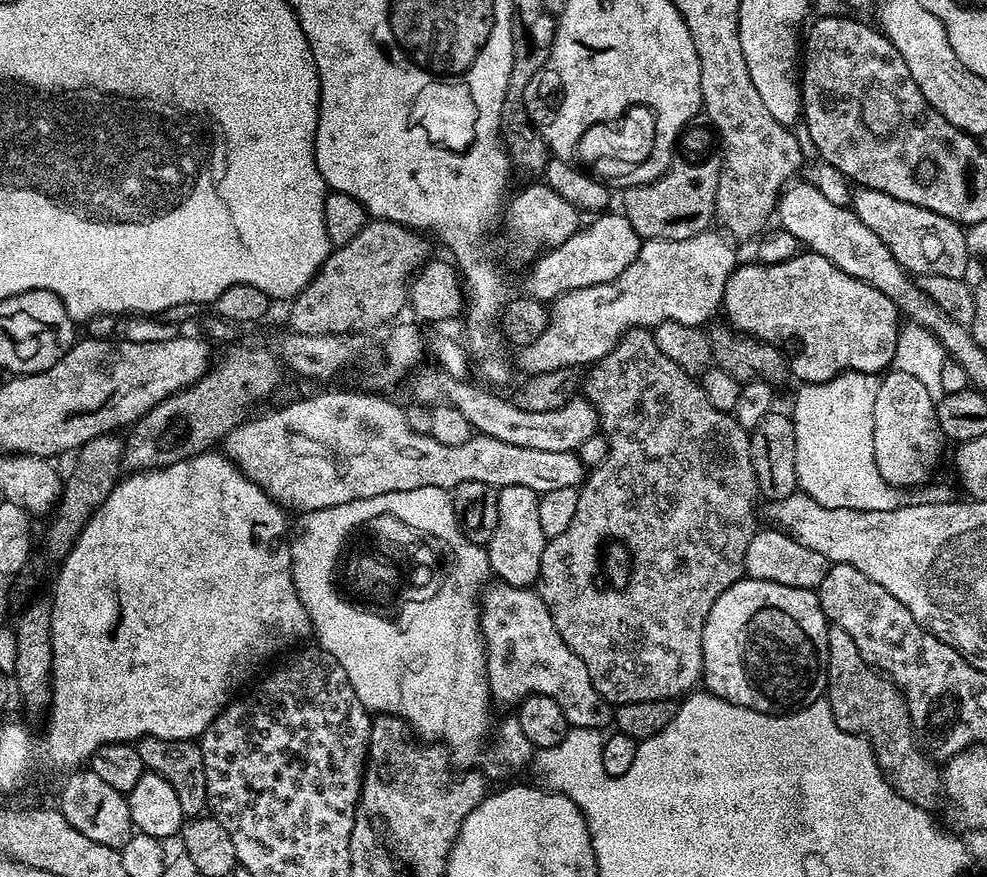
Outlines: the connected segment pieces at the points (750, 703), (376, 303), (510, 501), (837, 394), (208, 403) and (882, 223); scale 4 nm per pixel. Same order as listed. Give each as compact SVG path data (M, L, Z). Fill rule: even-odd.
M742 578L730 586L718 596L714 606L710 606L710 614L706 618L706 626L702 630L702 652L704 662L704 675L702 684L711 695L722 698L734 706L749 708L755 712L770 712L773 714L787 714L799 712L802 708L809 706L816 700L821 699L828 691L828 629L830 621L825 616L820 597L813 589L795 588L794 586L782 586L778 582L766 582L765 580L754 580Z
M369 219L358 238L350 238L350 242L333 247L320 267L320 271L312 277L304 291L291 301L292 313L288 320L291 331L303 335L330 335L332 333L352 334L359 324L369 320L372 324L384 324L387 320L395 321L400 311L409 303L408 286L413 276L428 263L430 253L428 244L421 233L409 230L406 226L395 224L389 220Z
M506 486L496 492L498 522L494 526L491 538L488 539L486 551L491 575L497 581L509 584L515 588L527 588L539 581L540 567L542 566L542 550L546 543L538 518L538 502L540 498L541 493L530 490L530 486Z
M843 372L833 380L827 380L821 384L804 384L801 389L801 392L796 396L796 405L790 409L794 438L796 439L796 483L799 491L812 498L814 502L818 502L823 508L845 508L858 512L885 512L901 507L906 500L905 493L896 489L894 485L886 483L882 474L878 474L878 466L874 462L874 398L880 389L880 380L875 375L866 372Z
M239 344L229 347L229 352L217 364L215 361L201 380L166 398L131 425L129 432L132 433L126 436L124 443L122 468L125 473L155 472L157 468L209 451L219 445L230 430L245 422L251 404L266 399L279 386L282 364L276 353L268 348L247 348ZM167 428L188 429L167 432Z
M861 187L851 197L850 207L862 222L862 226L870 226L870 230L874 230L878 238L882 238L890 254L894 254L894 258L903 266L905 272L917 277L941 276L959 280L969 275L968 238L965 229L950 218L934 210L914 206L910 202L898 202L898 198L882 194L882 190L865 187Z

